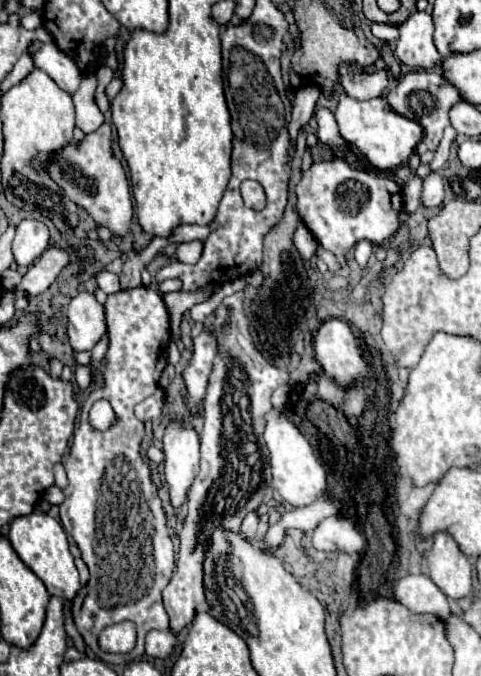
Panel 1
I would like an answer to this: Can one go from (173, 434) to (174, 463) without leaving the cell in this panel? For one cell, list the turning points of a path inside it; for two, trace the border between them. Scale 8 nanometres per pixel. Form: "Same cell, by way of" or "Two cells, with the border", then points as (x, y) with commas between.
Same cell, by way of (176, 448)

